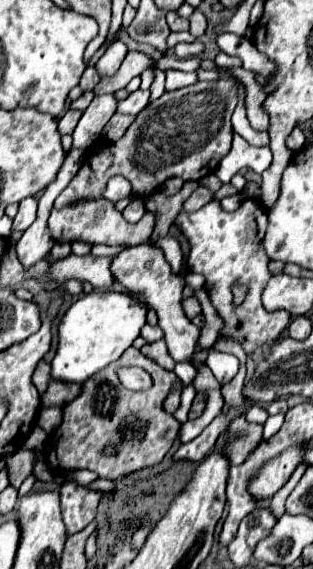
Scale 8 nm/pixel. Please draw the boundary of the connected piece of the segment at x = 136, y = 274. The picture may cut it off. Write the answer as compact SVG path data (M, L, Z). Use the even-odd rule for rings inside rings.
M147 243L129 247L129 249L121 251L113 259L113 275L117 275L117 283L121 283L127 289L137 291L139 295L143 295L145 301L147 301L147 305L157 311L157 315L159 315L159 327L165 333L169 355L175 361L191 361L191 355L193 355L195 345L197 345L197 339L201 335L201 327L195 325L195 323L191 323L185 317L185 313L181 309L181 299L183 299L181 291L185 287L185 281L181 277L173 275L169 263L163 257L163 251L159 247L147 245Z

